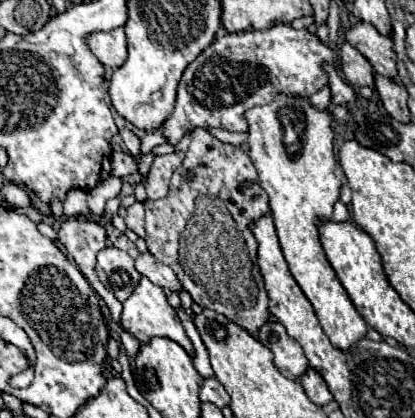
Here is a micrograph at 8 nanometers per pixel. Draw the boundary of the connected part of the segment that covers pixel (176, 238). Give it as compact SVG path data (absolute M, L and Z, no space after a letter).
M195 128L191 146L171 178L169 194L161 200L145 200L145 242L149 252L171 266L179 276L183 288L191 294L193 302L203 308L211 308L227 316L233 324L241 326L249 334L255 334L269 316L269 298L257 264L257 242L249 224L259 216L267 214L267 192L259 184L255 166L249 154L241 146L223 144L213 138L205 128Z

